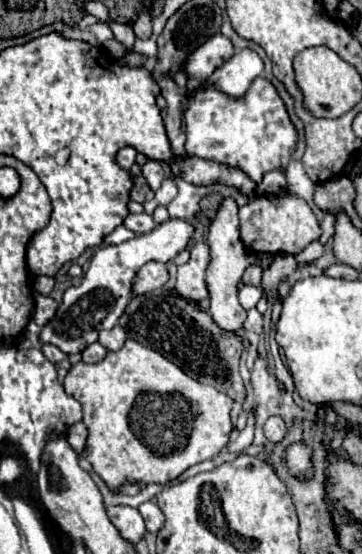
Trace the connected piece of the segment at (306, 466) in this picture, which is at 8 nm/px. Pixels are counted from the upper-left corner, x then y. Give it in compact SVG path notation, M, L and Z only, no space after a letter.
M298 440L284 448L284 462L294 478L302 480L312 476L312 448L304 440Z

